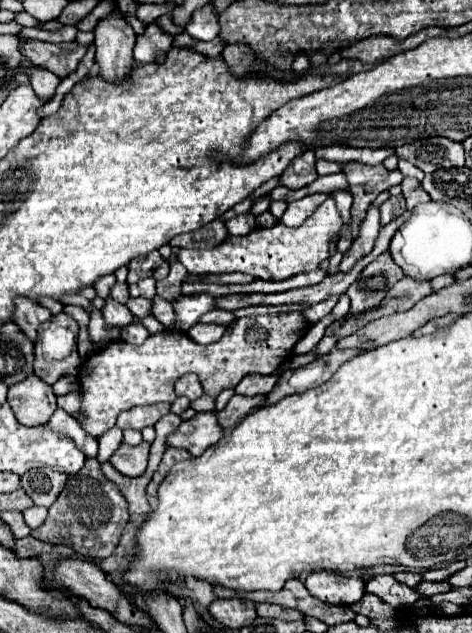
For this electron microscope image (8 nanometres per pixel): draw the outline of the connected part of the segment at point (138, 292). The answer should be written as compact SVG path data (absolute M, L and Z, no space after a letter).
M148 277L148 279L140 279L138 283L132 283L130 285L130 295L132 297L146 297L146 299L152 299L156 295L156 287L154 287L154 277Z

